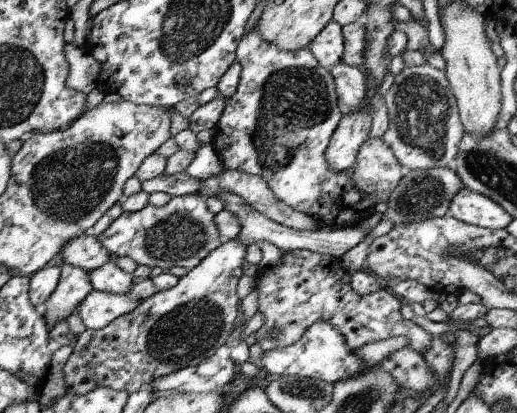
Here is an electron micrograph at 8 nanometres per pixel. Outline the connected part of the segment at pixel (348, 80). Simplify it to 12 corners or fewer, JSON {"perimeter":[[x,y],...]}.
{"perimeter":[[343,61],[328,68],[342,115],[360,109],[364,74]]}

